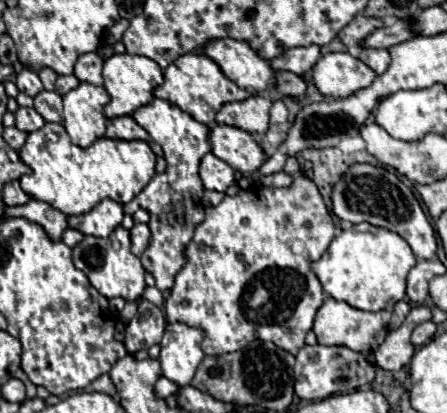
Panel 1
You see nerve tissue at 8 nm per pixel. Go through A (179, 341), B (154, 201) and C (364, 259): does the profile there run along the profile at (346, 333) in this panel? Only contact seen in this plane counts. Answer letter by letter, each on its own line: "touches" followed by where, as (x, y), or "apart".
A: apart
B: apart
C: touches (356, 307)

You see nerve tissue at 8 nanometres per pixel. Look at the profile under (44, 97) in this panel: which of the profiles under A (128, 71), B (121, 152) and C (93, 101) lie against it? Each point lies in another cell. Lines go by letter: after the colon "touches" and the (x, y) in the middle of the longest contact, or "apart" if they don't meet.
A: apart
B: touches (53, 122)
C: touches (62, 109)

